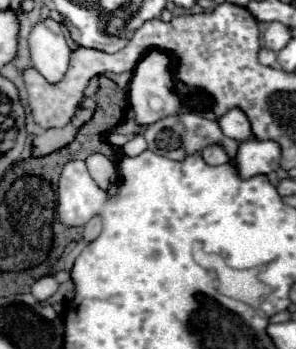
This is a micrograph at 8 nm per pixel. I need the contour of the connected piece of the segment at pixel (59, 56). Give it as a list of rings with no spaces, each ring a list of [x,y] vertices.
[[[53,19],[39,21],[29,35],[29,47],[33,67],[45,77],[47,83],[57,85],[65,77],[71,57],[61,25]]]

